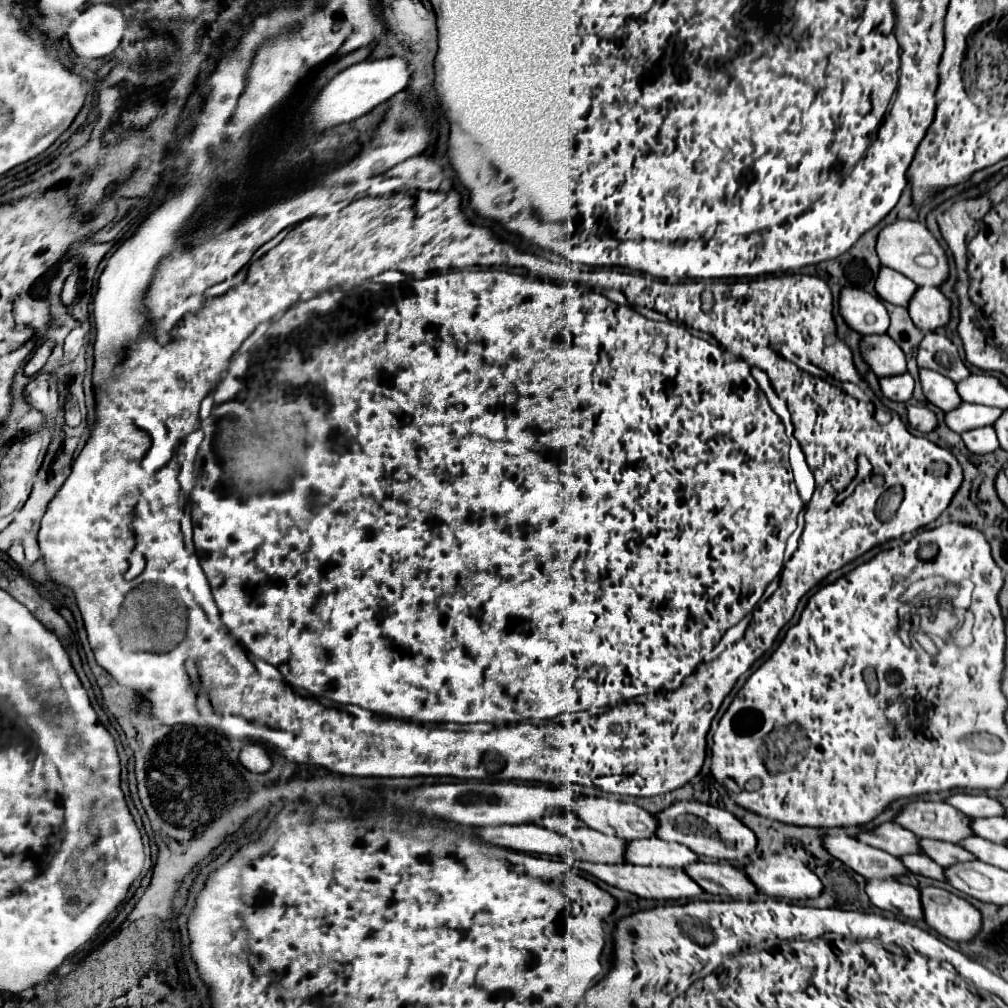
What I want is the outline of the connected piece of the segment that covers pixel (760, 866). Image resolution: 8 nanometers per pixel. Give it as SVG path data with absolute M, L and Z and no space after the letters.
M768 854L768 858L754 856L746 874L758 884L762 894L772 898L812 900L818 898L824 888L820 878L808 866L780 854Z

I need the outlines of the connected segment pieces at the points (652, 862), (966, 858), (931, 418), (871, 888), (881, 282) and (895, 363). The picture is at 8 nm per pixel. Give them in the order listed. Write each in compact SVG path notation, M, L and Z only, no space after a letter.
M660 838L654 840L632 840L626 846L626 860L638 866L670 866L670 868L686 868L698 862L698 856L674 842L664 842Z
M922 840L922 848L926 848L926 856L934 858L936 864L940 864L944 868L976 860L976 856L972 852L968 852L966 848L962 848L958 844L946 844L946 842L938 842L938 840Z
M908 406L908 422L920 432L932 432L938 426L934 412L926 406Z
M870 880L866 884L866 894L880 910L888 910L892 914L898 910L908 920L924 918L920 890L910 884L902 884L898 880Z
M882 268L876 280L876 292L882 300L894 304L894 306L908 306L912 296L916 294L918 286L910 282L904 274L898 274L896 270Z
M888 334L864 336L862 352L868 366L880 376L898 376L906 372L906 354Z

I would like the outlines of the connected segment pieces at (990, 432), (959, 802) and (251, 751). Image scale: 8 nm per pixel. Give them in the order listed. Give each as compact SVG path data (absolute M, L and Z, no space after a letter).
M992 426L962 432L962 440L968 446L968 450L974 452L974 454L990 454L990 452L1000 448L996 430Z
M954 794L946 800L954 808L962 810L970 818L990 818L990 816L1004 816L1006 808L1000 800L984 796L984 794Z
M246 744L240 752L240 760L250 772L268 772L272 768L272 760L260 744Z

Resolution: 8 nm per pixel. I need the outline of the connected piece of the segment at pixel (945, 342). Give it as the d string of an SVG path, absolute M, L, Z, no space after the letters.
M928 332L918 346L918 366L940 372L954 382L970 376L968 366L960 360L960 352L950 338L944 334Z

